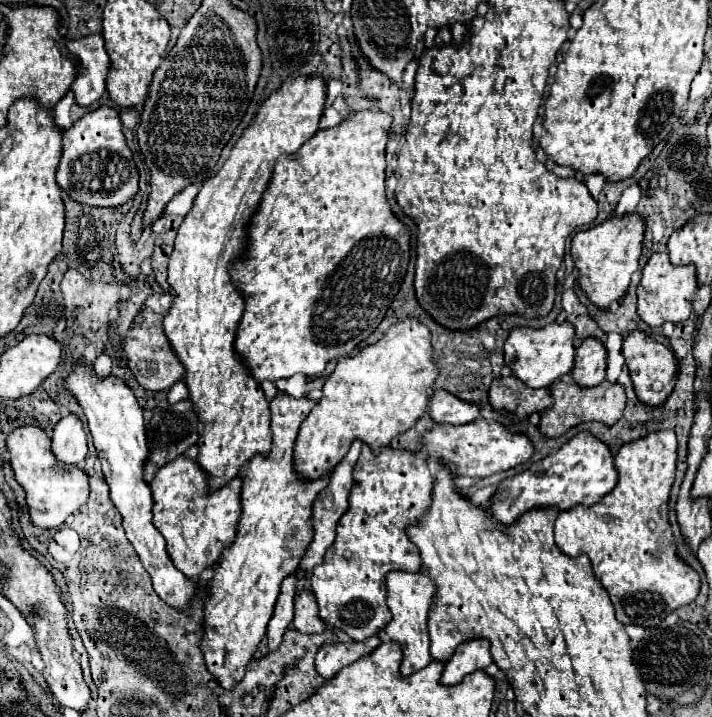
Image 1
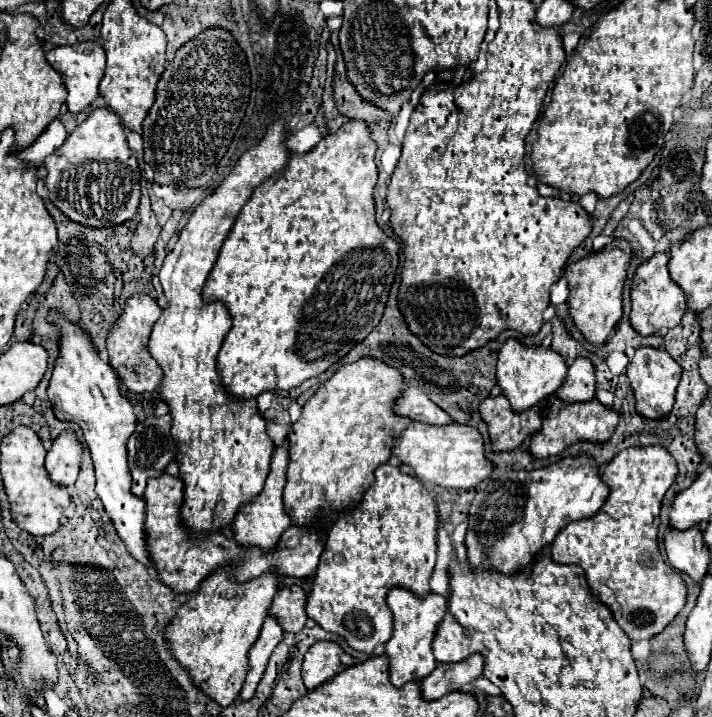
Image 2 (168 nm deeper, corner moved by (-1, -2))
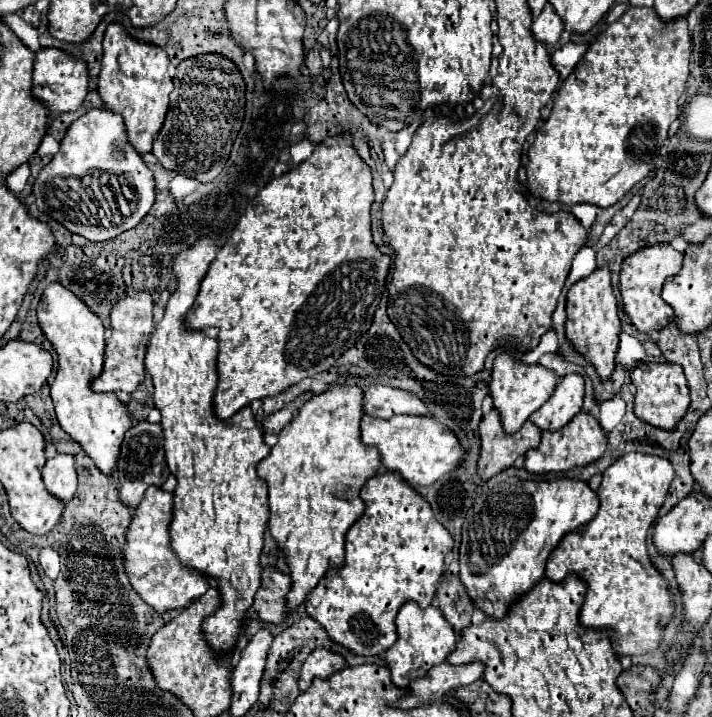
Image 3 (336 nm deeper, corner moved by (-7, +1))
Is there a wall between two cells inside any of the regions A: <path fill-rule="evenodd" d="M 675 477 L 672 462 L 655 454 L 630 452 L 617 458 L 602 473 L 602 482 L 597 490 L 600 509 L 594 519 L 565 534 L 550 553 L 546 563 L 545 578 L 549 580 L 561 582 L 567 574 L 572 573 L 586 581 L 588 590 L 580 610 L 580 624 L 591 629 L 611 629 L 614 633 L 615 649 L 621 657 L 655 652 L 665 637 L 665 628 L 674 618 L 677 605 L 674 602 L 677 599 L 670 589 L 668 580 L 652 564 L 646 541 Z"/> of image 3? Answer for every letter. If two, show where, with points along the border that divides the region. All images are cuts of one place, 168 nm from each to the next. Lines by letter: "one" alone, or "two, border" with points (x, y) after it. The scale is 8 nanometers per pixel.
A: one

